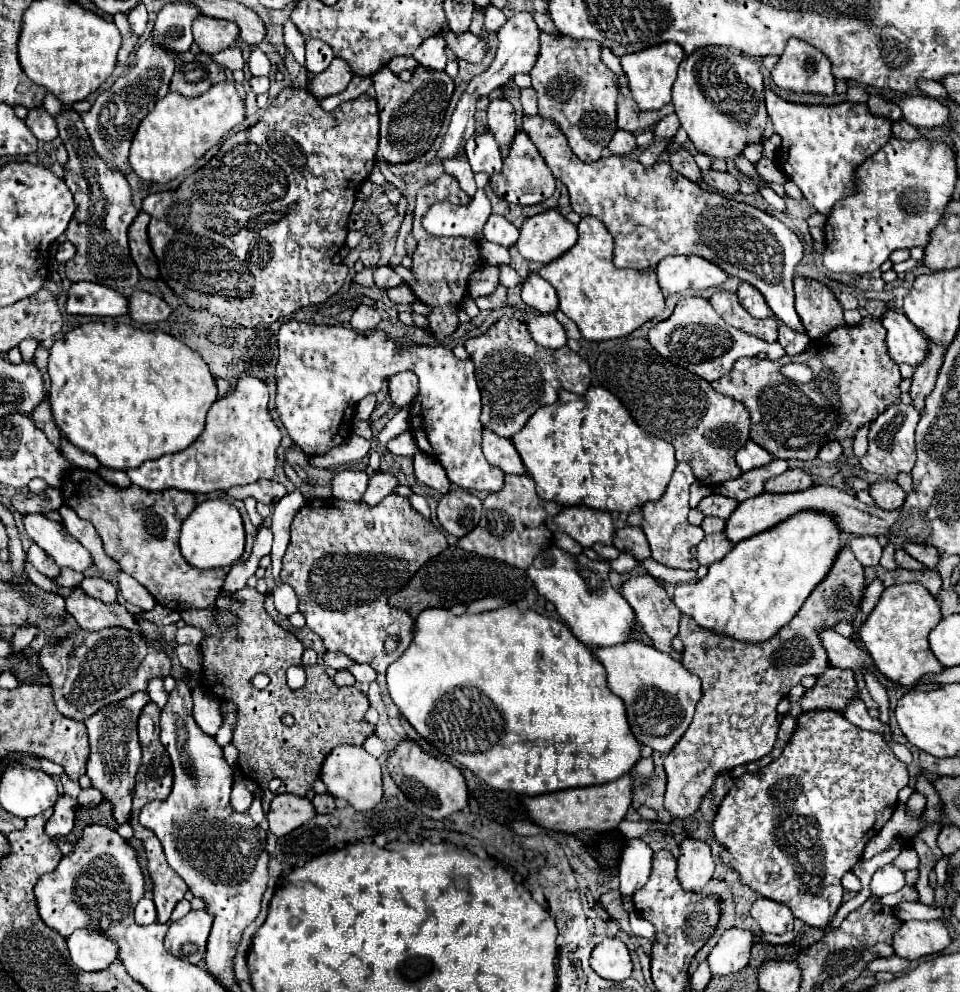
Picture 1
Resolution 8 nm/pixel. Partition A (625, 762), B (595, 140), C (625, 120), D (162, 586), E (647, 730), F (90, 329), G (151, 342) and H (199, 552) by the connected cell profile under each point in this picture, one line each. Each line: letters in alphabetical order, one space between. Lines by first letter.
A
B
C
D
E
F G
H

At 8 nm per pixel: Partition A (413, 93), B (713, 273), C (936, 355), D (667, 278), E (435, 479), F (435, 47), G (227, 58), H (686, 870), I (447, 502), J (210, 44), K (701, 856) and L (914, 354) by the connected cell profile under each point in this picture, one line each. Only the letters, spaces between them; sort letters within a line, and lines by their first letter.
A
B D
C
E
F
G
H K
I
J
L

